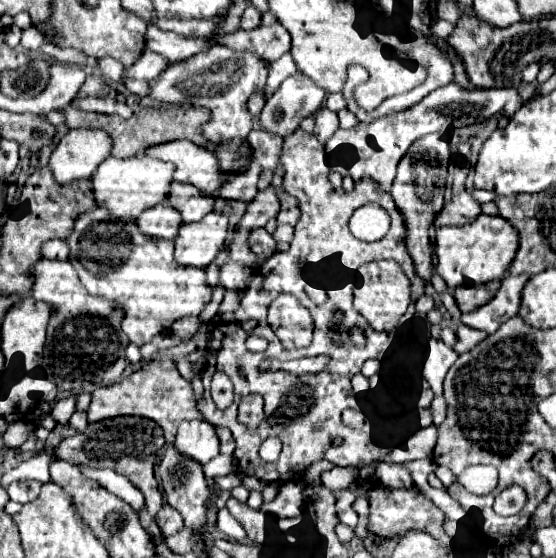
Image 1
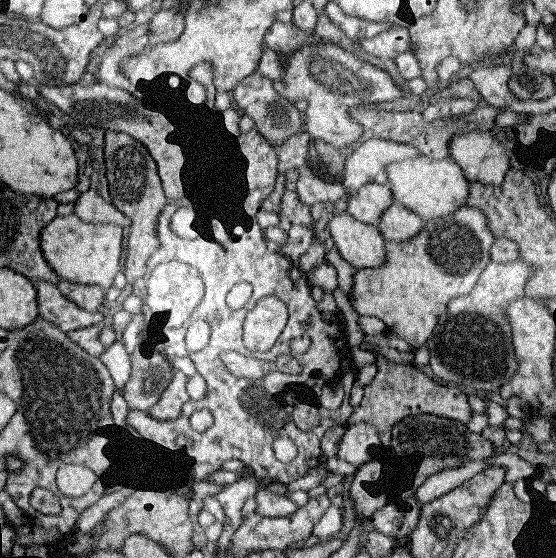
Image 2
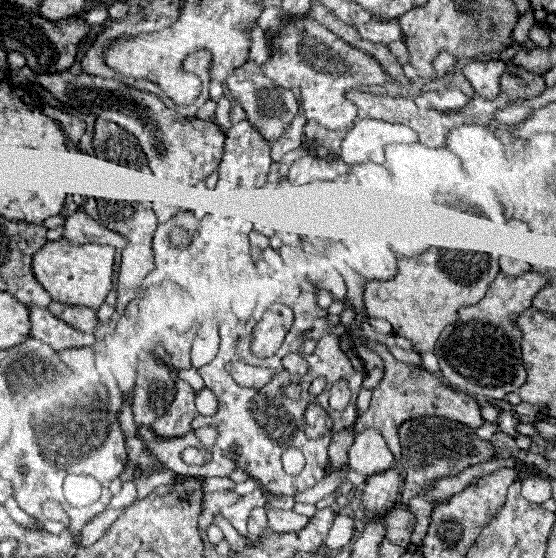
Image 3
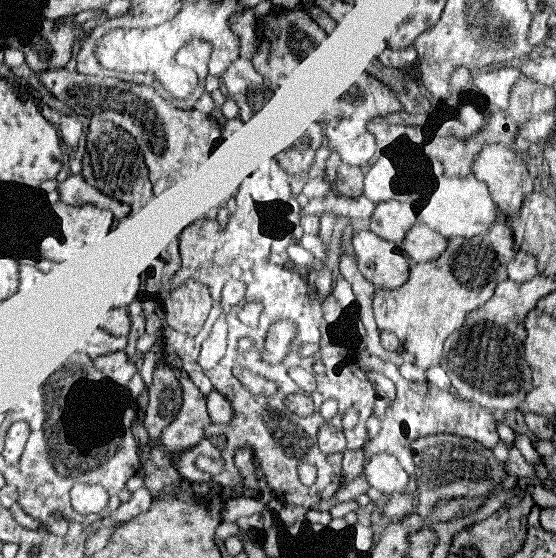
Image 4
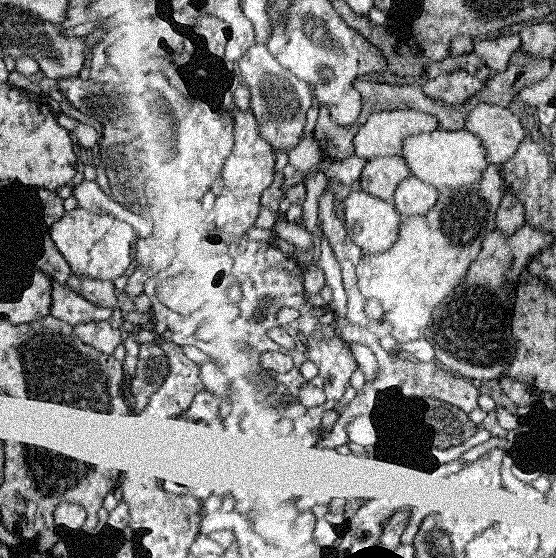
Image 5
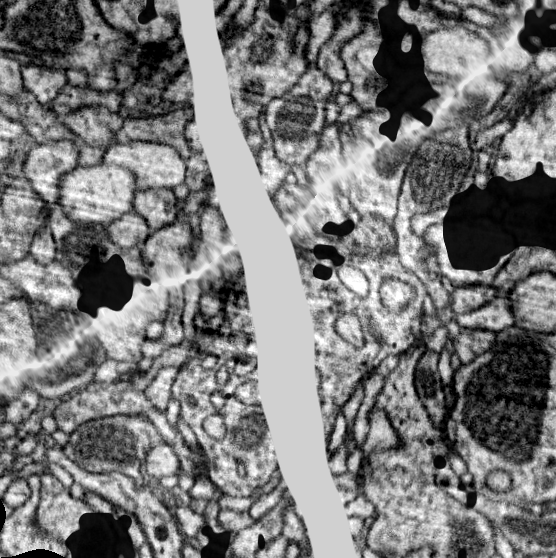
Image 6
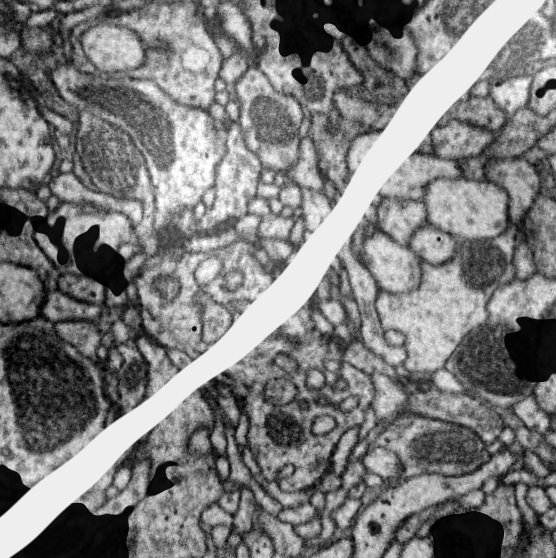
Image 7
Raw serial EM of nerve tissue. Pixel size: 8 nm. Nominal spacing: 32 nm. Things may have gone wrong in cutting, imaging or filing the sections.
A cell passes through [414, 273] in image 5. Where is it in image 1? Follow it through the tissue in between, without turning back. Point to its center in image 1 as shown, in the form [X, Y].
[116, 262]

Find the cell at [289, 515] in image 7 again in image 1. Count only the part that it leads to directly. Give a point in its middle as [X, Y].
[289, 503]

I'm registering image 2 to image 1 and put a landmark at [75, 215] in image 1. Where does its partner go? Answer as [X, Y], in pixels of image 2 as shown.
[480, 215]

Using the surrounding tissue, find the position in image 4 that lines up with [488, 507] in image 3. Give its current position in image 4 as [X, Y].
[508, 536]

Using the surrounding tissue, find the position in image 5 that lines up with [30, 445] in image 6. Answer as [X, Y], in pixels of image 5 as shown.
[508, 424]

